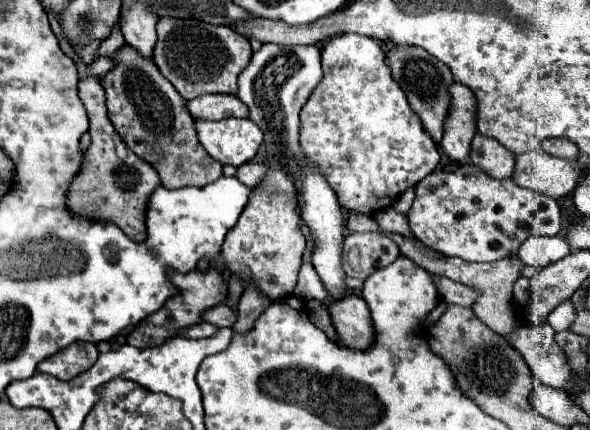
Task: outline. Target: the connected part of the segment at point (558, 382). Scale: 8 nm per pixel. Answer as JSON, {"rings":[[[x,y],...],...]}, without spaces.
{"rings":[[[548,323],[542,325],[524,325],[522,329],[518,329],[518,333],[514,333],[514,337],[508,337],[510,345],[514,349],[518,349],[524,357],[524,361],[530,365],[532,373],[550,387],[556,389],[566,389],[572,391],[572,371],[566,363],[566,355],[562,353],[562,349],[558,349],[556,341],[554,341],[554,329],[550,329]]]}

